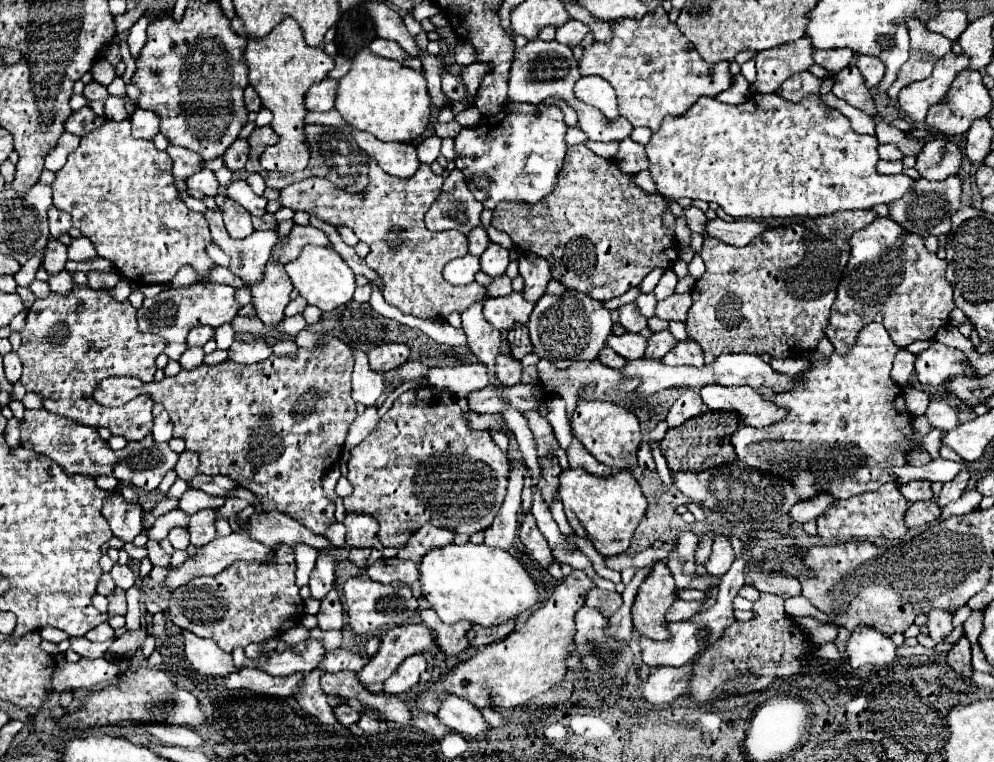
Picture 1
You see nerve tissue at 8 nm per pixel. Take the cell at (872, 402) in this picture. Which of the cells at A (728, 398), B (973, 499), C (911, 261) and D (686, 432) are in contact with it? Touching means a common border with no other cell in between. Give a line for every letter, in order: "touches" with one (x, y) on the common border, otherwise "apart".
A: touches (773, 404)
B: apart
C: touches (859, 331)
D: touches (731, 442)

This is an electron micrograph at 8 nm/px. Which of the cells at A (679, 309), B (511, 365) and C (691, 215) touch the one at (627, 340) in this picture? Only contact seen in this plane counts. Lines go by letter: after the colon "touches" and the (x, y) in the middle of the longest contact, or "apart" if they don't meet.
A: apart
B: apart
C: apart

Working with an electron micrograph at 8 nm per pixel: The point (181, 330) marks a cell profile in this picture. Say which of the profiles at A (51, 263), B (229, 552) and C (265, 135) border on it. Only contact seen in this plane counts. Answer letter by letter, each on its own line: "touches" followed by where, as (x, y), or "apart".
A: apart
B: apart
C: apart

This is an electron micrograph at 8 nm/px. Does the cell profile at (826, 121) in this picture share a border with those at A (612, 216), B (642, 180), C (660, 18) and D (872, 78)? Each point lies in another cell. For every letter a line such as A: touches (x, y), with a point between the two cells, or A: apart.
A: touches (661, 195)
B: touches (653, 179)
C: touches (684, 112)
D: apart

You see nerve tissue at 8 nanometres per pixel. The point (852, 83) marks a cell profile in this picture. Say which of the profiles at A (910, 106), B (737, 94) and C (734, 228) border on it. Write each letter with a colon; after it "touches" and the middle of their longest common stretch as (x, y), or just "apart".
A: apart
B: apart
C: apart

